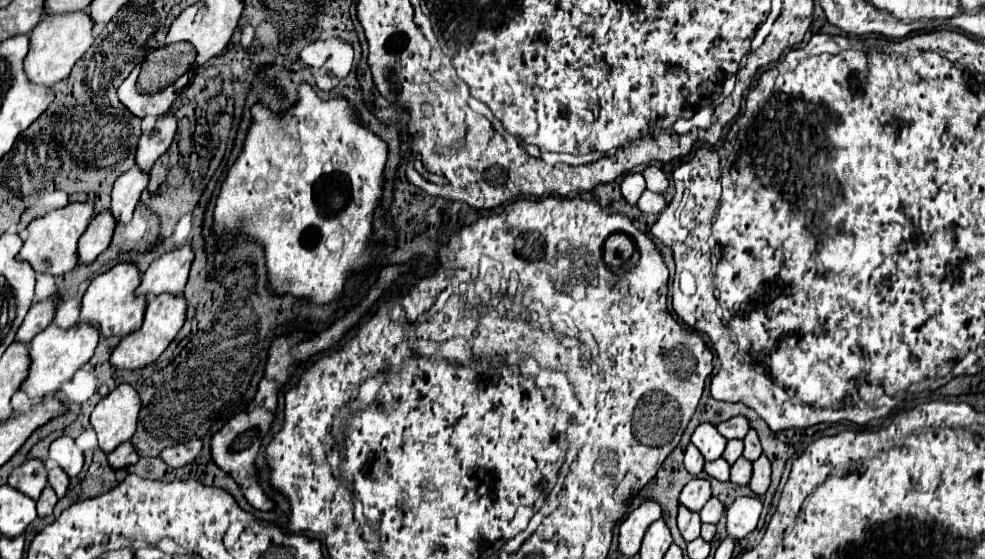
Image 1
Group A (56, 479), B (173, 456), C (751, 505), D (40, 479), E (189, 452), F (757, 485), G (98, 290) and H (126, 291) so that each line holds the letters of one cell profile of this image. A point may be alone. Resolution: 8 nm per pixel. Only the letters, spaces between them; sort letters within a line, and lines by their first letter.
A
B E
C
D
F
G H

